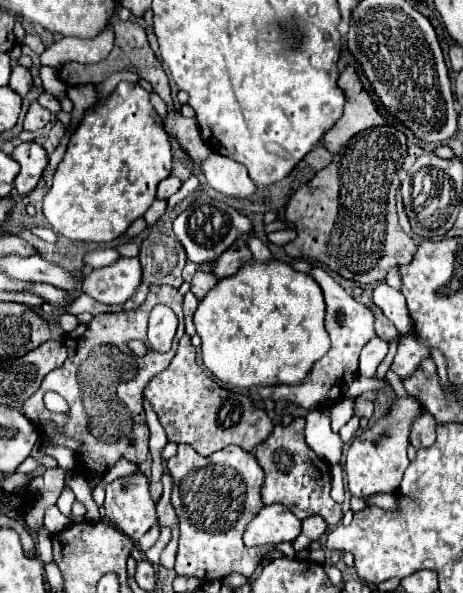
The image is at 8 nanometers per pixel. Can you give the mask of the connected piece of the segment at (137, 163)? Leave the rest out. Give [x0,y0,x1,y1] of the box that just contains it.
[42,81,172,243]

